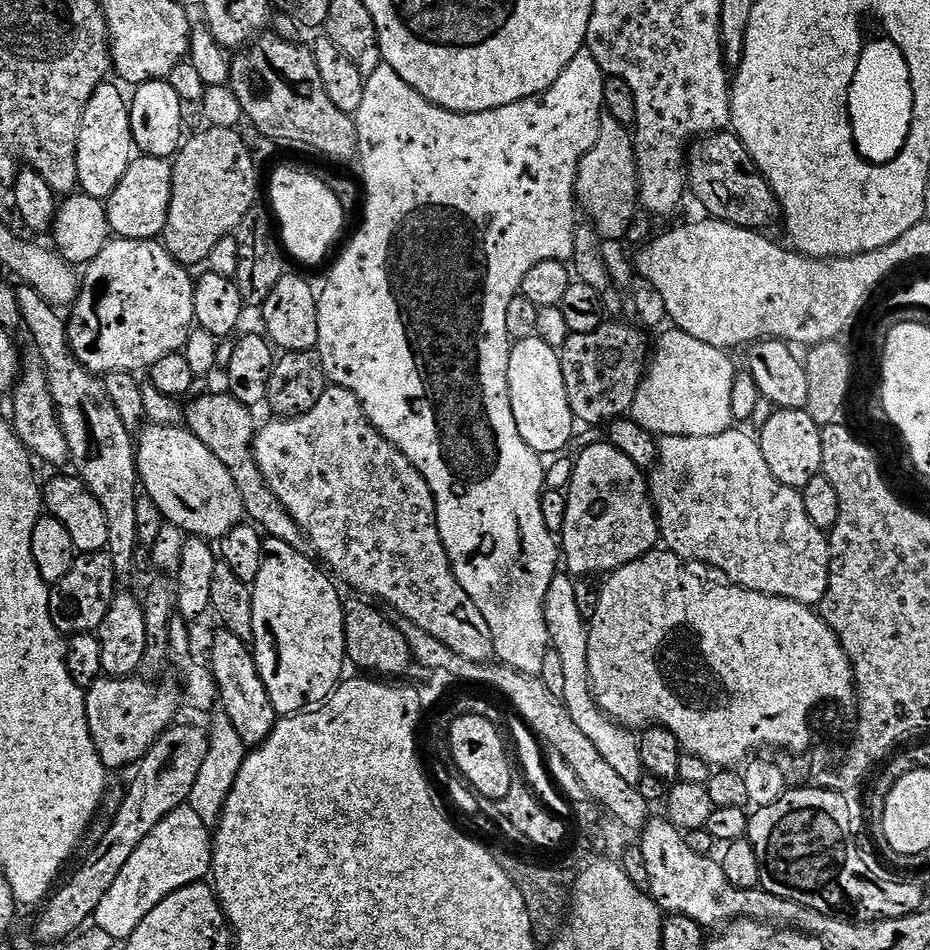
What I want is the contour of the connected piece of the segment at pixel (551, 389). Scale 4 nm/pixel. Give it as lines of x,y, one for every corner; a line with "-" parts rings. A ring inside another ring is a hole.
533,334
513,343
508,367
508,397
522,442
544,458
563,453
560,451
572,440
574,417
568,405
560,352
546,346
540,336

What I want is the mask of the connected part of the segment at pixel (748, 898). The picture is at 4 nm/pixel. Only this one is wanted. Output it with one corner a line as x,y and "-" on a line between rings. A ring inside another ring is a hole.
667,820
653,828
644,828
640,836
640,854
646,872
647,891
659,907
668,914
682,915
696,921
703,928
717,927
738,917
754,919
780,919
787,922
801,912
801,907
774,894
766,893
761,887
740,888
734,886
717,859
712,858
707,866
683,844
682,834

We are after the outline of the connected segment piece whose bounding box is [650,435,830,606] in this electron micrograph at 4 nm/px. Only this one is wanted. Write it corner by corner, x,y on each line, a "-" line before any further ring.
755,435
740,436
736,440
736,448
731,448
724,438
710,437
663,437
658,444
658,463
655,465
656,473
650,476
650,495
654,501
654,507
658,513
662,540
671,551
681,558
697,556
708,564
717,564
720,568
729,568
734,575
740,576
739,583
745,588
751,588
754,592
764,592
767,596
785,596
788,600
797,600
800,604
816,606
819,600
823,601
828,595
827,567
823,568
812,556
807,556
802,549
796,548
796,544
784,533
784,508
780,505
780,492
782,486
772,477
770,466
766,466
766,458
762,458
759,439

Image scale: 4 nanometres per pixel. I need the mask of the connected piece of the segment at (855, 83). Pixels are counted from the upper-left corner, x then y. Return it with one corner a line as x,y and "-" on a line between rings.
892,46
881,58
881,68
872,68
869,72
852,72
850,83
843,93
852,104
852,152
860,152
860,160
897,160
902,158
902,150
906,150
909,125
914,110
914,90
908,69
908,59
900,49

